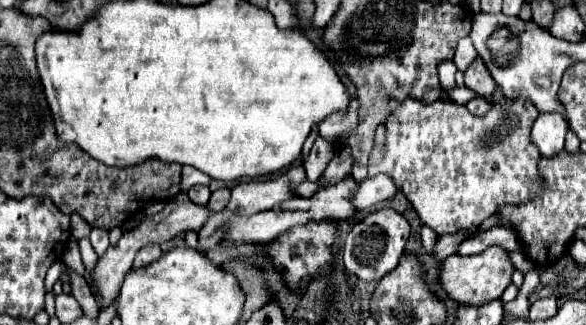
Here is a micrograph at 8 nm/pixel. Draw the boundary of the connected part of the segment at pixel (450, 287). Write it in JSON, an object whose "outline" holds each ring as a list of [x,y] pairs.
{"outline":[[[489,246],[485,252],[481,254],[473,254],[473,256],[459,256],[453,254],[449,258],[443,260],[443,270],[441,270],[441,282],[447,290],[447,294],[455,300],[459,300],[461,304],[469,304],[469,306],[481,306],[493,300],[499,300],[503,290],[511,284],[511,276],[515,272],[515,266],[509,258],[509,252],[501,246]]]}

